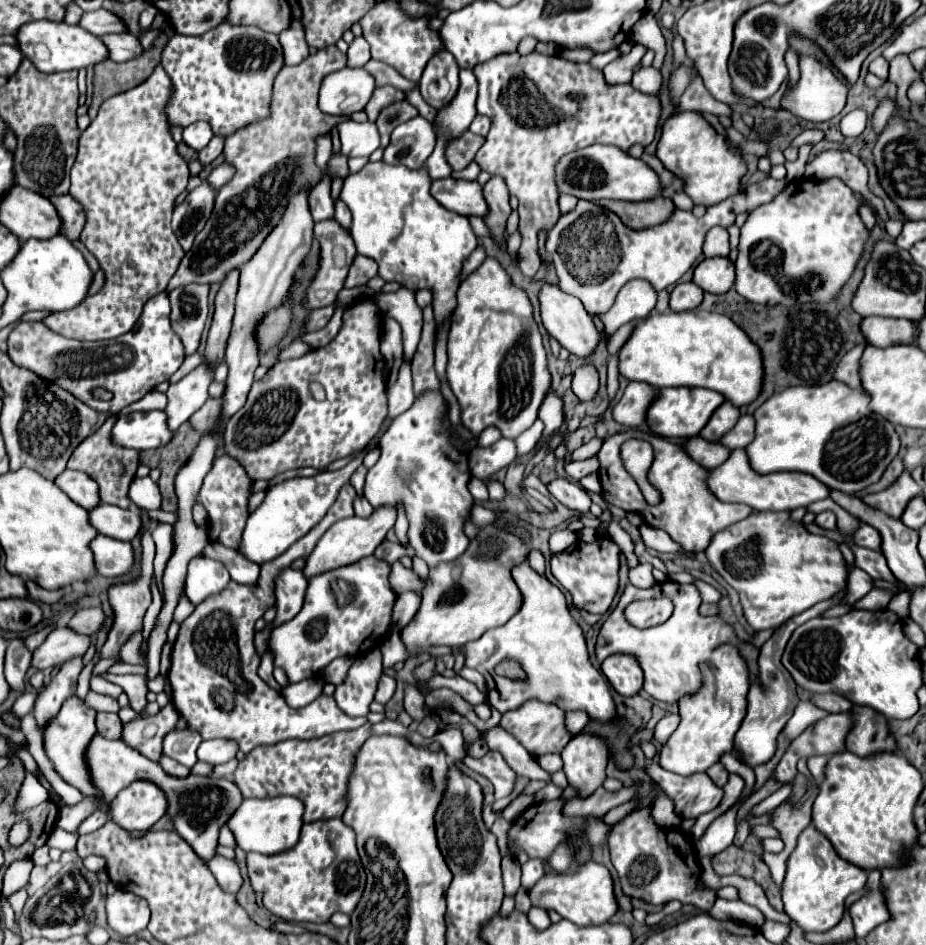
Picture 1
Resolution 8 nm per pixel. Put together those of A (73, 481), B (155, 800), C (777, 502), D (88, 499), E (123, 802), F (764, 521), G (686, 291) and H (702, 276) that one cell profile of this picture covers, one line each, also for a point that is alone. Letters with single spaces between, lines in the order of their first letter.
A D
B E
C
F
G
H

